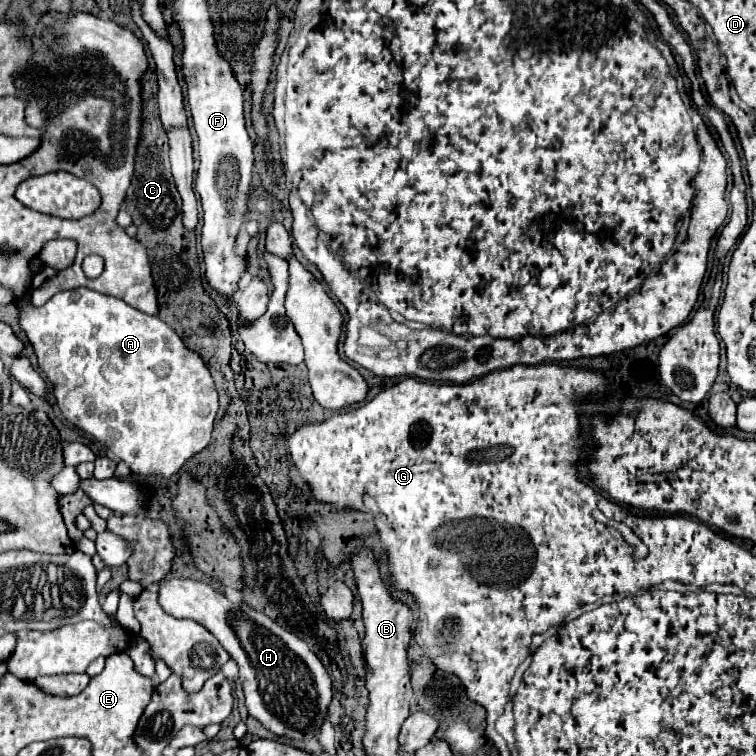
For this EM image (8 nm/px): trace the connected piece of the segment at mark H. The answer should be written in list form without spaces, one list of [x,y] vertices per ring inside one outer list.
[[[172,578],[160,584],[160,606],[176,618],[188,618],[212,632],[240,668],[246,710],[266,730],[292,746],[312,740],[328,714],[332,700],[330,676],[304,640],[284,630],[264,612],[230,602],[220,590],[196,580]]]

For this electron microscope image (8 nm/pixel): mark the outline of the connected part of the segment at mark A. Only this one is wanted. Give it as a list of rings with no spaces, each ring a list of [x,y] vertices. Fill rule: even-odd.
[[[76,288],[76,290],[58,292],[44,306],[32,306],[32,304],[30,306],[20,306],[18,302],[14,302],[14,304],[16,304],[16,310],[18,310],[20,328],[24,330],[26,338],[28,338],[28,342],[34,348],[34,354],[38,358],[38,370],[52,384],[52,396],[54,396],[54,400],[58,404],[58,410],[62,412],[66,424],[86,432],[88,436],[98,440],[104,448],[112,450],[122,462],[128,464],[132,476],[140,476],[140,478],[144,478],[144,476],[164,476],[164,478],[168,478],[168,476],[176,474],[184,466],[184,462],[188,458],[192,458],[194,454],[198,454],[202,448],[208,446],[219,408],[218,393],[215,389],[213,378],[208,368],[206,368],[206,364],[202,362],[202,358],[196,352],[188,350],[184,346],[184,342],[180,340],[180,336],[168,324],[164,324],[158,316],[148,316],[148,314],[128,306],[120,298],[106,296],[106,294],[88,290],[88,288]]]

